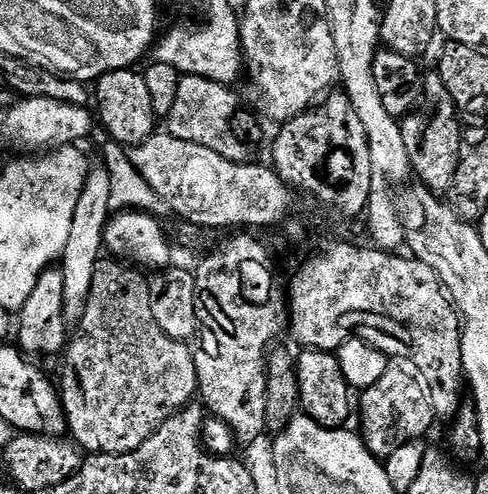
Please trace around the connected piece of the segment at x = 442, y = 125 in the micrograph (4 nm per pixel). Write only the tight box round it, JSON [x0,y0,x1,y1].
[401,102,463,193]

